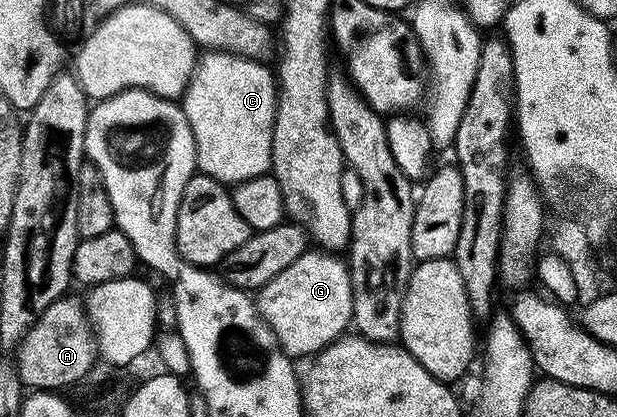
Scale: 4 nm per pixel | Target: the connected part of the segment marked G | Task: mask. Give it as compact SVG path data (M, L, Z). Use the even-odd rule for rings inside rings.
M307 251L291 263L284 271L279 271L271 283L267 283L255 297L255 304L261 313L261 317L271 327L279 347L291 359L297 357L312 358L314 355L327 348L332 341L338 341L350 328L353 320L353 284L349 274L348 264L341 261L336 252L333 251Z

